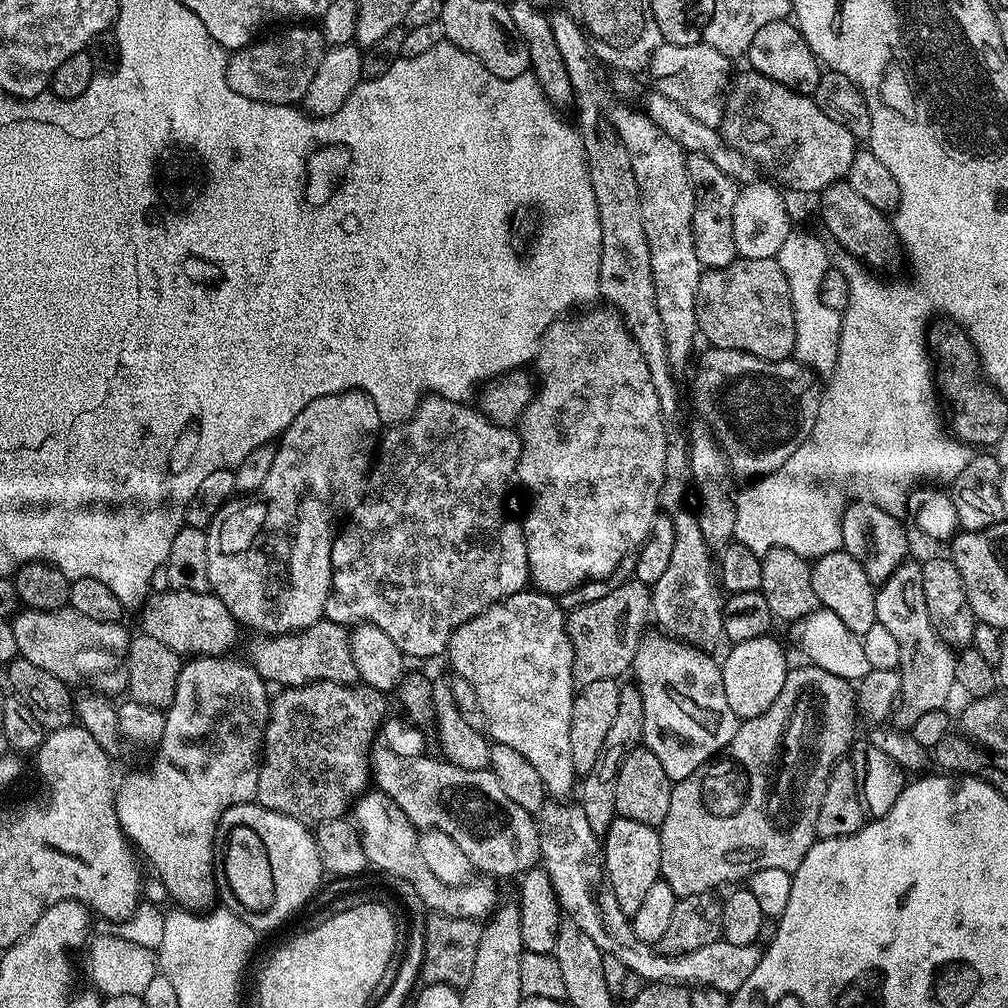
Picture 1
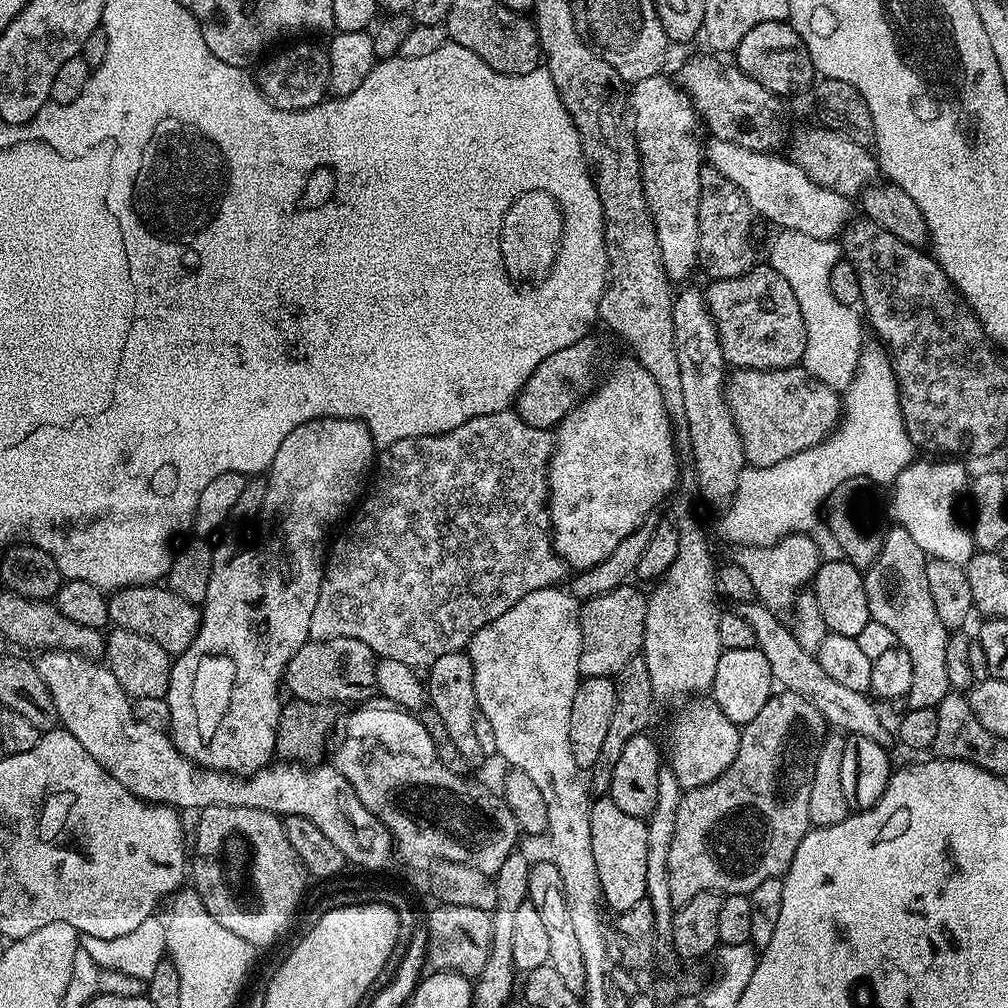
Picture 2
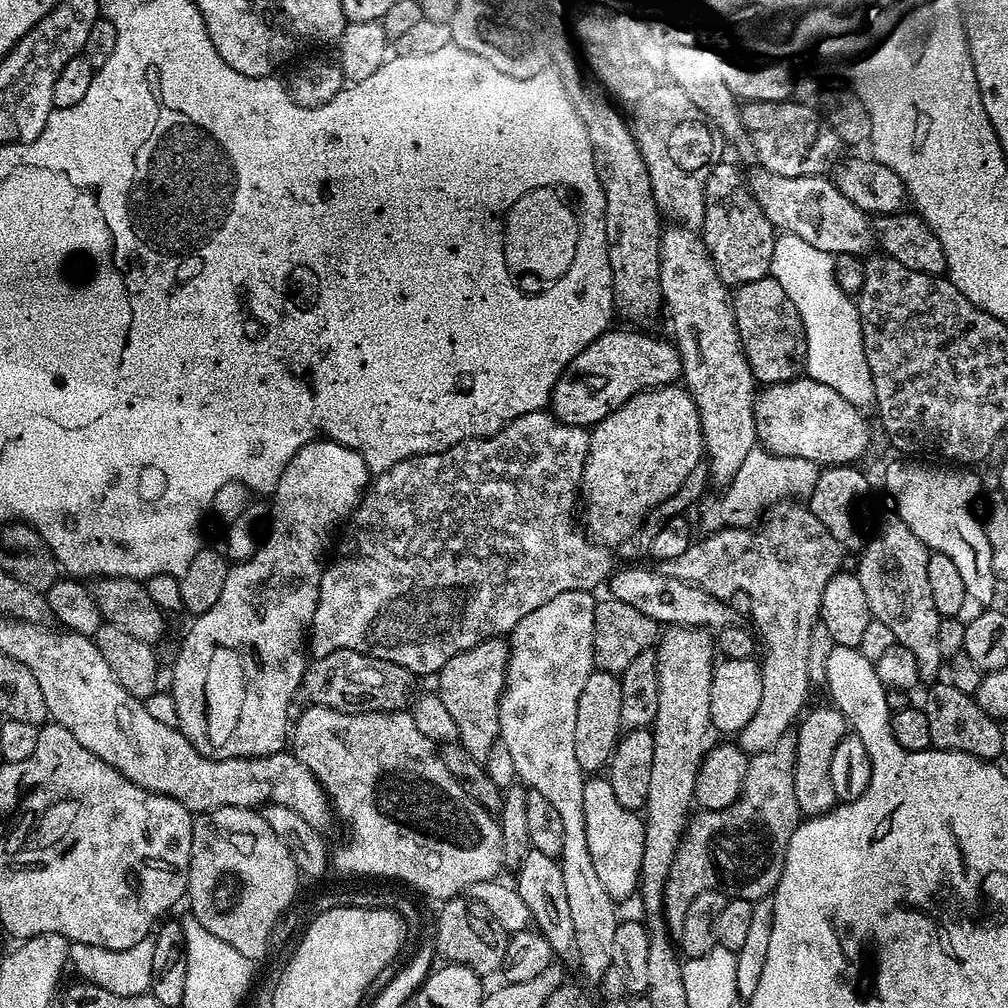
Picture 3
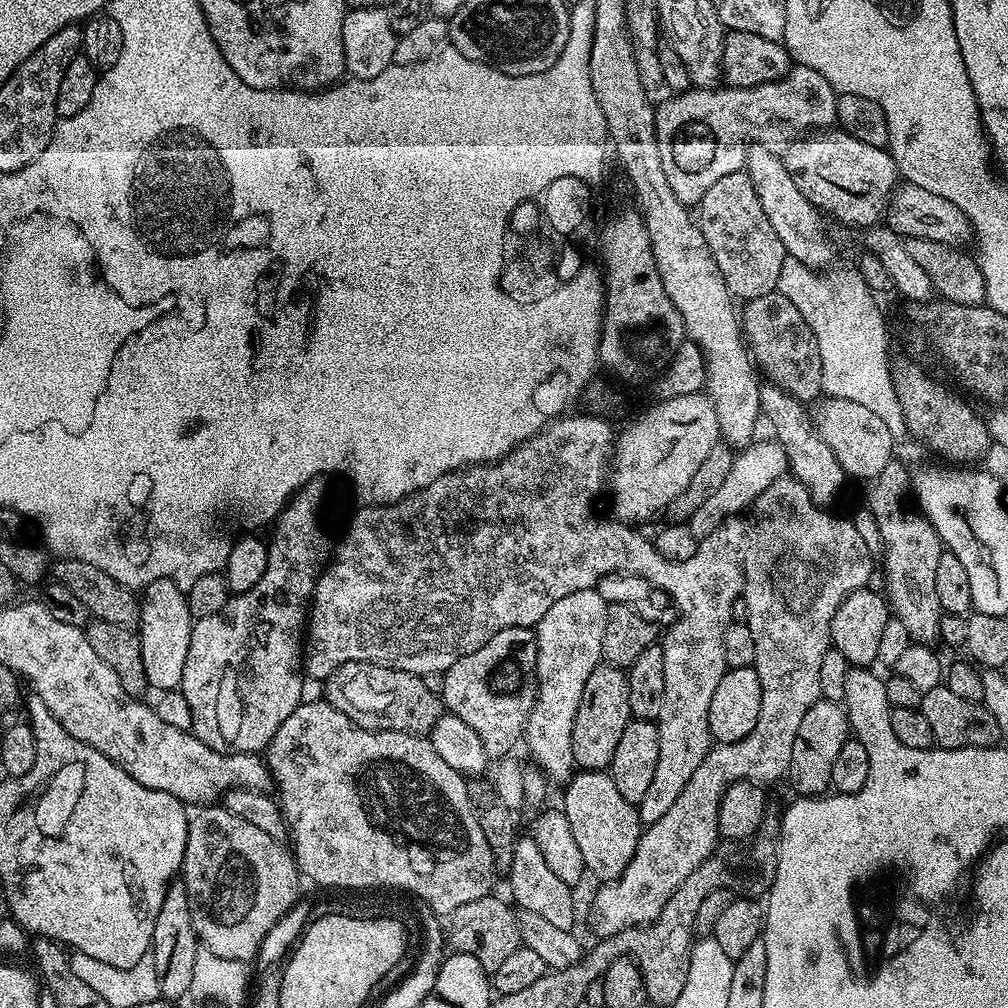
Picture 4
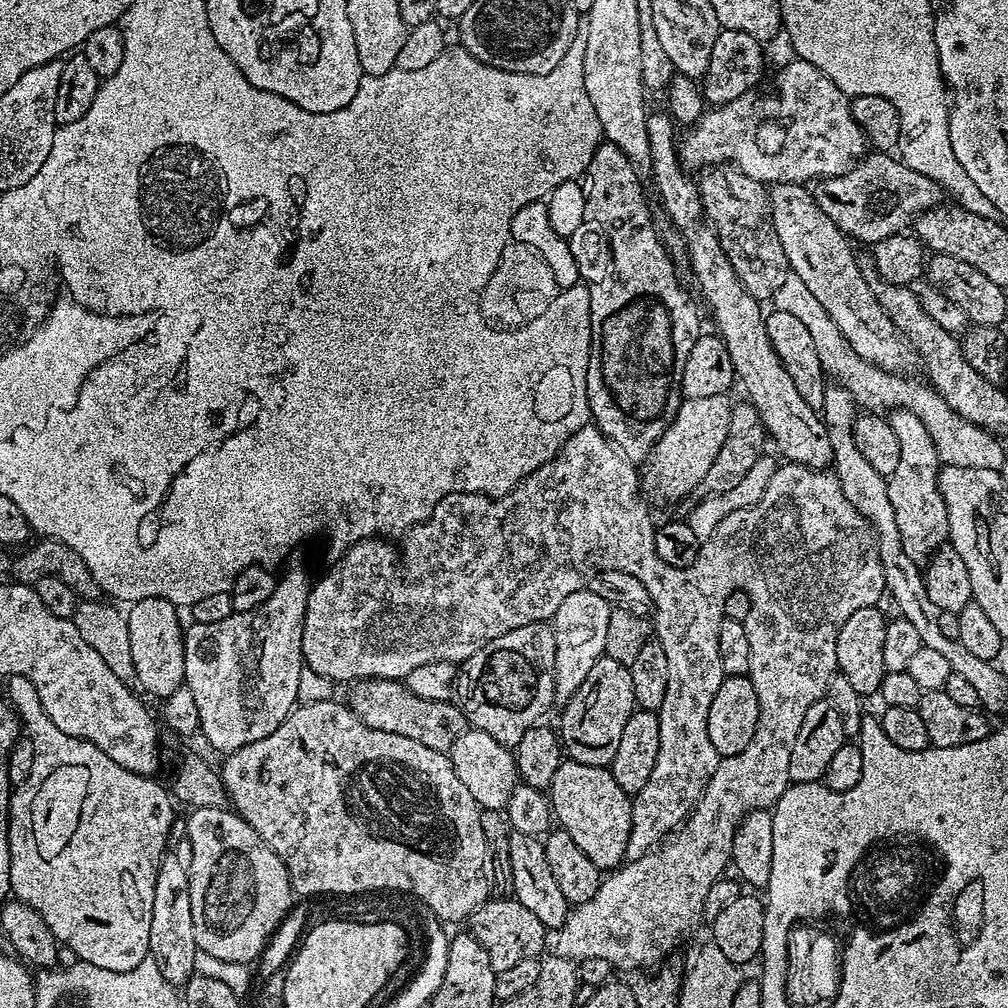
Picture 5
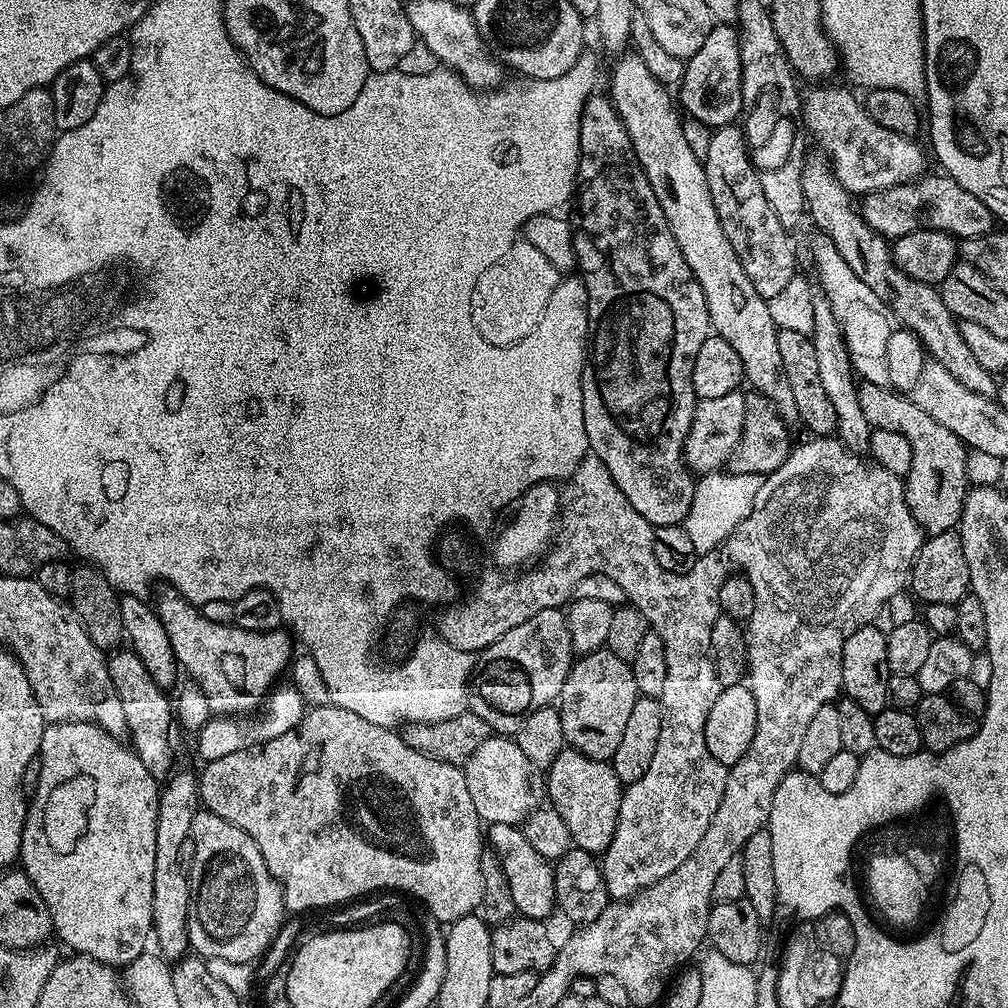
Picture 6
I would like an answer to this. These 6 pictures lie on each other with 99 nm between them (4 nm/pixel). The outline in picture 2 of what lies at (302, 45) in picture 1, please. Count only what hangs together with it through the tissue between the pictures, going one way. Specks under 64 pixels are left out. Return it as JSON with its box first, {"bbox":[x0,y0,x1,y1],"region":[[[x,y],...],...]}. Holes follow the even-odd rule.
{"bbox":[254,42,330,112],"region":[[[304,42],[293,43],[296,44],[293,48],[281,47],[279,50],[276,50],[281,50],[281,52],[273,51],[271,53],[273,56],[270,57],[271,55],[269,55],[267,59],[259,65],[259,68],[261,67],[260,73],[255,73],[254,76],[262,95],[264,95],[275,108],[281,108],[287,112],[297,112],[303,108],[315,108],[317,104],[324,103],[330,92],[328,87],[328,83],[330,82],[330,58],[328,57],[327,51],[325,51],[321,45],[319,48],[316,44],[300,43]]]}

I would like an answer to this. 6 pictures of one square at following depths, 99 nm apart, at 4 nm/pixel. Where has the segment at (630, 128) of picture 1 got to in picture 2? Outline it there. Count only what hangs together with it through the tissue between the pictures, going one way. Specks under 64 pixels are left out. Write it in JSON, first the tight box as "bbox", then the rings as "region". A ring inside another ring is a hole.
{"bbox":[630,75,702,281],"region":[[[667,75],[651,76],[635,81],[630,88],[630,123],[632,134],[636,137],[642,182],[646,190],[646,202],[658,234],[658,246],[662,254],[662,266],[669,281],[684,280],[692,271],[697,271],[698,261],[698,198],[700,197],[700,170],[702,167],[702,144],[696,141],[698,117],[692,106],[692,100],[683,88],[672,84]]]}

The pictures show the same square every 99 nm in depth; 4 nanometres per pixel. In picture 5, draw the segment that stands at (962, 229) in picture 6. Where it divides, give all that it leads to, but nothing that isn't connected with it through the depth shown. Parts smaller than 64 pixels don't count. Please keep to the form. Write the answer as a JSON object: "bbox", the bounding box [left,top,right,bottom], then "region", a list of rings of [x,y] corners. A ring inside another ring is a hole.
{"bbox":[814,151,942,246],"region":[[[873,151],[849,172],[815,181],[814,195],[826,218],[841,228],[845,236],[871,246],[882,238],[901,235],[920,213],[937,207],[942,190],[938,182],[918,174],[918,170],[910,170],[895,155]]]}

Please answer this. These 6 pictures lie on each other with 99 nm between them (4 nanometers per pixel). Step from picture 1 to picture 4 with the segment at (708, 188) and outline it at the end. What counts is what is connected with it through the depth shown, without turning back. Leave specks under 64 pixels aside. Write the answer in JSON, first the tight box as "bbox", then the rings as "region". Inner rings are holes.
{"bbox":[698,171,786,302],"region":[[[747,171],[718,178],[718,182],[706,190],[698,211],[702,238],[706,238],[706,246],[710,246],[714,262],[718,262],[718,270],[726,282],[728,293],[737,301],[747,302],[762,298],[762,294],[777,291],[776,284],[786,253],[782,238],[774,234],[770,218],[766,218],[758,203],[758,194],[754,194],[754,182],[750,182]]]}

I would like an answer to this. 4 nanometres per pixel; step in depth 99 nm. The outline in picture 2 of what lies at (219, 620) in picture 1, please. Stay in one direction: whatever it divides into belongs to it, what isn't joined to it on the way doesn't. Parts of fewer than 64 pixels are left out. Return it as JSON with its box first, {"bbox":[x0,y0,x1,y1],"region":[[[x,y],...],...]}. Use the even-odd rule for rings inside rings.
{"bbox":[108,584,201,654],"region":[[[136,584],[133,588],[121,586],[108,596],[108,618],[115,627],[134,630],[134,634],[142,634],[142,638],[158,642],[158,646],[162,646],[162,650],[170,654],[185,652],[190,642],[194,642],[200,629],[201,615],[201,609],[197,605],[186,602],[186,598],[174,594],[167,586],[151,584]]]}

